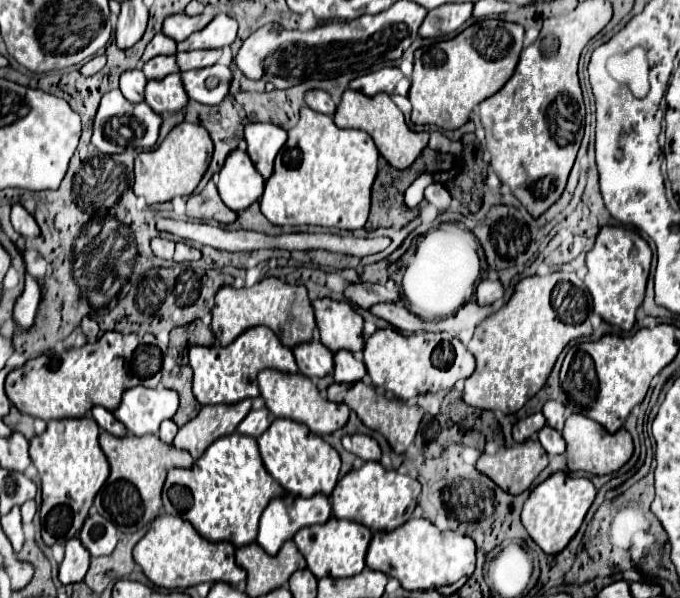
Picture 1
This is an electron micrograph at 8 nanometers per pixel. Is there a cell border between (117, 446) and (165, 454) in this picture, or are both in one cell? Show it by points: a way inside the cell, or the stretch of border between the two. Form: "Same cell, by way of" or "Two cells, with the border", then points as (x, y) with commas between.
Same cell, by way of (141, 451)

